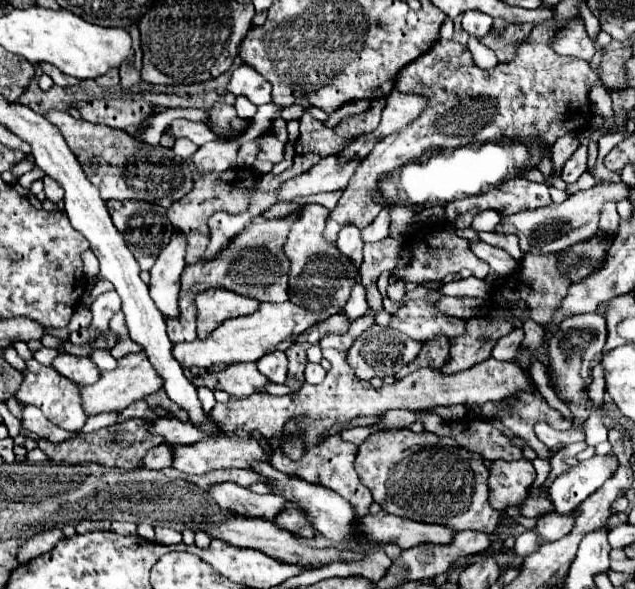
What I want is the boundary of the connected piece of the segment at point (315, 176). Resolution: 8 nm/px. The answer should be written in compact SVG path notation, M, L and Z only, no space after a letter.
M329 155L303 175L287 181L279 191L279 201L293 199L297 195L313 195L323 191L345 189L359 163L361 161L347 161L345 165L341 165L339 155Z

